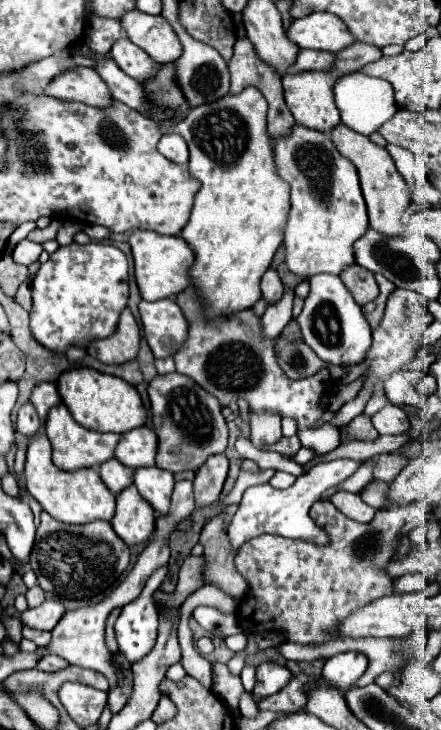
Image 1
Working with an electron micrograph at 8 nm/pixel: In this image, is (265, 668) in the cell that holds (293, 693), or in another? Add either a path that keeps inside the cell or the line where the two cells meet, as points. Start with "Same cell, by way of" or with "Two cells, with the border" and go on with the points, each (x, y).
Two cells, with the border (253, 696), (268, 697), (272, 694), (276, 694), (276, 692), (280, 692), (280, 690), (283, 690), (288, 685), (288, 682), (290, 682), (293, 676)

